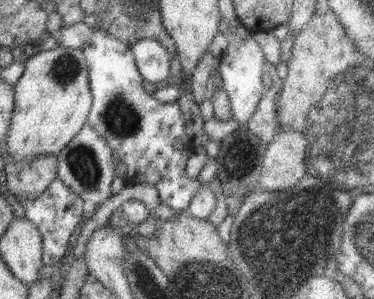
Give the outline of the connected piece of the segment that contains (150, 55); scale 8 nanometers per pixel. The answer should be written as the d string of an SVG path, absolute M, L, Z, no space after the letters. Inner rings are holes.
M145 38L130 46L134 60L144 82L152 84L170 78L171 56L157 40Z

